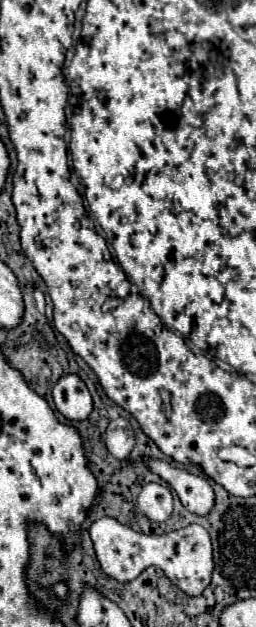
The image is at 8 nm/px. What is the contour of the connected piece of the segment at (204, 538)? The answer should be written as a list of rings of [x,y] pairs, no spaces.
[[[103,516],[91,524],[89,534],[101,568],[115,580],[135,580],[145,568],[157,566],[177,588],[181,588],[189,596],[199,596],[211,582],[213,572],[211,538],[209,532],[199,524],[189,524],[169,534],[150,536],[131,530],[129,526],[117,522],[115,518]]]

